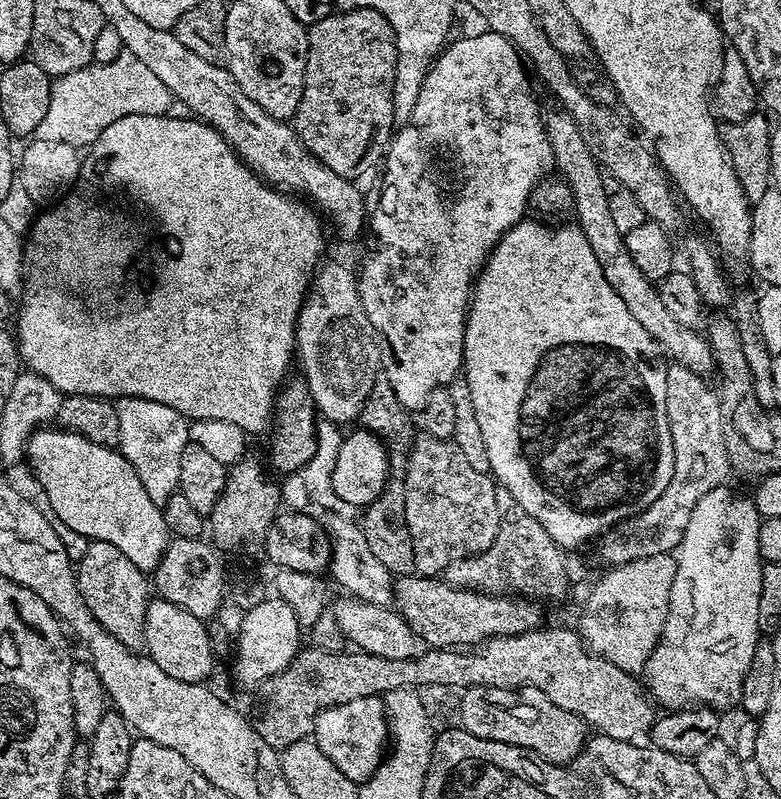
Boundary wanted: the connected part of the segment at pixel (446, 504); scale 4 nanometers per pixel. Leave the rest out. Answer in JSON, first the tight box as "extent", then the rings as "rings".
{"extent":[406,435,500,577],"rings":[[[417,435],[412,443],[406,486],[406,526],[414,546],[414,566],[422,576],[439,577],[450,562],[484,552],[494,542],[500,525],[496,501],[497,481],[482,470],[474,470],[451,440]]]}

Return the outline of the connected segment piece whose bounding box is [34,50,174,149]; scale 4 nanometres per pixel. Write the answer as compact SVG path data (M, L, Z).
M123 50L117 53L113 60L105 64L93 62L87 68L74 70L74 74L62 74L53 79L50 107L42 117L42 122L38 122L35 139L66 142L83 149L91 146L102 130L118 122L118 118L126 118L130 114L162 116L171 109L168 107L173 107L170 90L162 86L162 81L147 68L146 62L138 62L134 54Z

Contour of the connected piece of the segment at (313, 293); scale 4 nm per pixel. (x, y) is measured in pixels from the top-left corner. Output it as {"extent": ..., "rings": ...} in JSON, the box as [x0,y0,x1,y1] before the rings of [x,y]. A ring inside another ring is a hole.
{"extent":[295,262,382,426],"rings":[[[327,262],[321,263],[317,267],[313,277],[312,283],[308,285],[308,294],[304,297],[304,305],[300,307],[300,313],[296,319],[296,350],[295,355],[298,357],[298,368],[300,368],[304,373],[302,373],[302,379],[305,384],[308,385],[310,390],[310,398],[313,404],[316,405],[317,413],[323,419],[331,420],[333,424],[337,426],[345,426],[357,419],[360,415],[360,410],[363,408],[366,398],[370,394],[370,390],[374,386],[377,376],[381,375],[382,372],[382,345],[376,335],[376,331],[370,326],[368,321],[368,315],[366,310],[362,310],[362,298],[360,297],[360,285],[358,283],[358,276],[355,271],[352,272],[344,264],[327,264]]]}

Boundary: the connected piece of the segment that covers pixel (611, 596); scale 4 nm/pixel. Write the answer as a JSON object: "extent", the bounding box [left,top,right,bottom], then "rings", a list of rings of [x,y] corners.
{"extent":[578,552,676,673],"rings":[[[671,552],[654,554],[650,558],[609,567],[607,571],[600,581],[593,583],[589,600],[582,604],[584,613],[578,625],[580,638],[595,655],[606,658],[606,662],[614,662],[618,670],[643,673],[650,654],[664,633],[676,557]]]}

